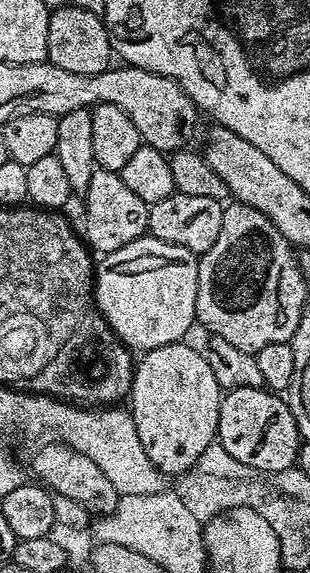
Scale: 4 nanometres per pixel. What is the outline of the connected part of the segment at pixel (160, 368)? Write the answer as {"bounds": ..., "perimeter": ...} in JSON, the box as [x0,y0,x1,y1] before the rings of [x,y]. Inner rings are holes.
{"bounds":[129,341,221,477],"perimeter":[[[180,341],[178,343],[170,343],[169,345],[161,345],[157,349],[146,352],[142,356],[143,359],[134,364],[134,375],[131,381],[131,390],[129,392],[129,410],[133,417],[133,425],[137,425],[137,437],[141,437],[141,445],[145,445],[145,457],[149,457],[149,461],[153,461],[153,465],[165,477],[182,477],[192,470],[198,464],[199,459],[205,453],[205,449],[209,449],[211,443],[216,442],[219,433],[219,401],[221,398],[221,389],[217,385],[217,377],[213,377],[213,369],[209,369],[209,361],[206,354],[202,350],[199,351],[195,347],[190,347],[190,342]]]}

